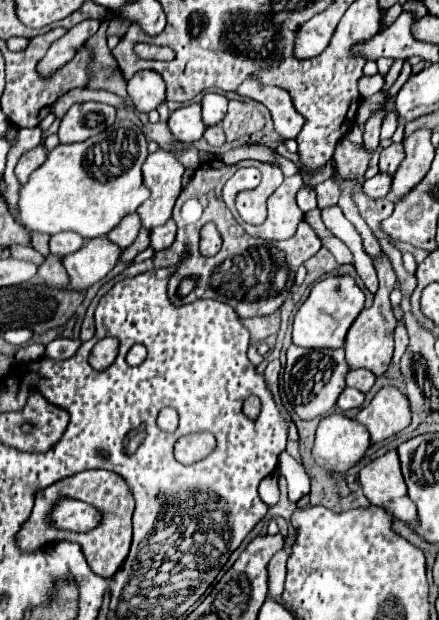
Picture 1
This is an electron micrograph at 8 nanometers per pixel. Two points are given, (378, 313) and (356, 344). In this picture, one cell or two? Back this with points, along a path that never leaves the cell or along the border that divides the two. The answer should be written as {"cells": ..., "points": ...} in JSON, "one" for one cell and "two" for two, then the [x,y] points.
{"cells":"one","points":[[369,331]]}

